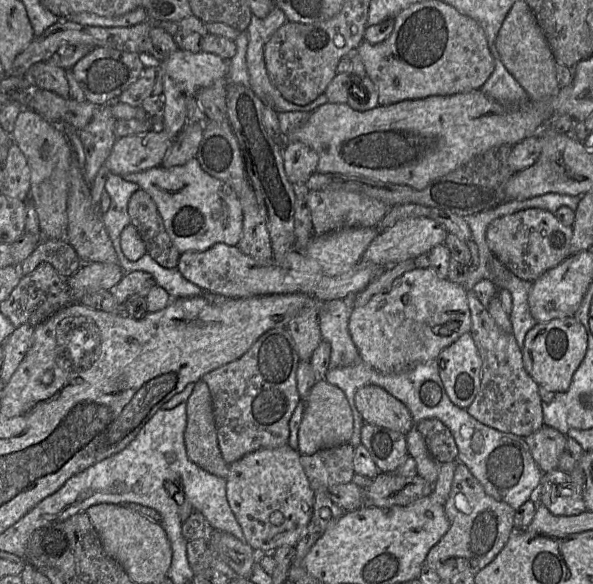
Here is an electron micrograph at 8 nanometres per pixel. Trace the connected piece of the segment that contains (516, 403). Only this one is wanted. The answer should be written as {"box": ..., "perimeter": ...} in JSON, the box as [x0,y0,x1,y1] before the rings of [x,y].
{"box":[466,291,543,438],"perimeter":[[[468,291],[468,306],[471,316],[471,335],[482,360],[479,392],[466,409],[478,422],[499,432],[526,438],[543,426],[543,402],[539,385],[525,370],[522,349],[513,334],[500,329],[489,314],[487,307],[473,291]]]}

